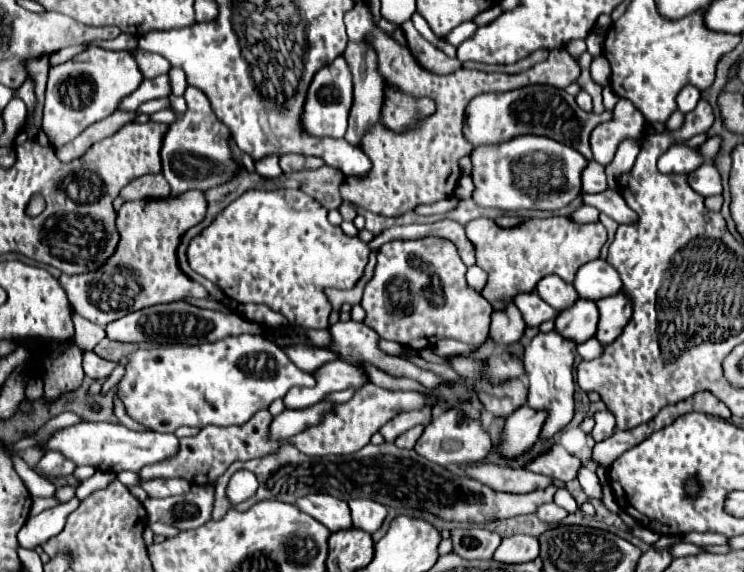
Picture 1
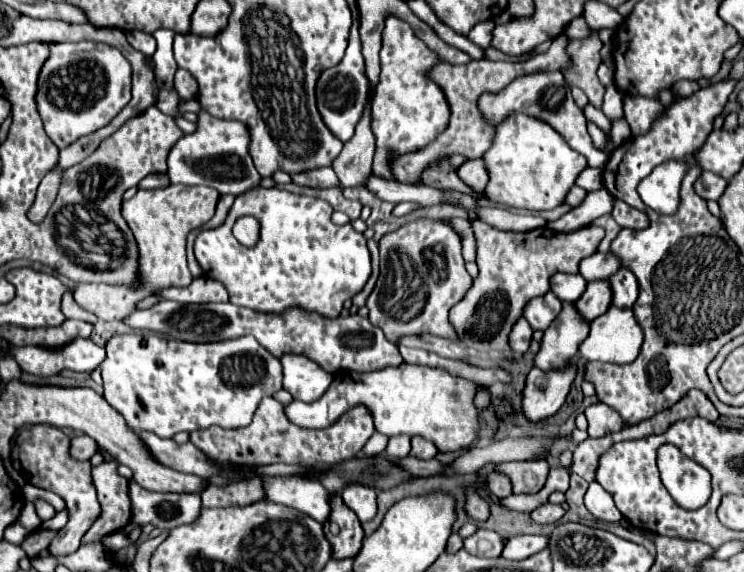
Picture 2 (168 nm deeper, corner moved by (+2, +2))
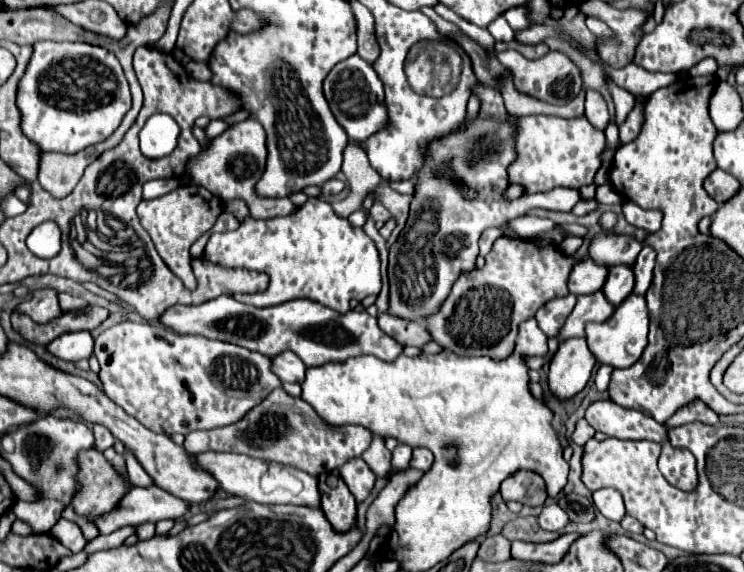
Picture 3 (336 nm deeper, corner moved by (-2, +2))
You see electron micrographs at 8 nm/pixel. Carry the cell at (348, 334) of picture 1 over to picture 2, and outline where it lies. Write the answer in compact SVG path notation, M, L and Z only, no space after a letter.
M162 300L148 310L136 310L124 320L130 328L138 330L154 330L162 332L164 336L186 340L186 342L222 342L240 336L252 334L268 352L276 358L284 354L302 354L326 372L338 370L354 370L354 372L372 372L384 366L398 366L402 364L402 356L398 346L384 338L384 332L374 326L368 318L358 314L348 318L326 318L318 316L316 312L308 312L304 308L288 308L282 314L264 314L250 308L234 306L232 302L226 304L178 304L170 300Z

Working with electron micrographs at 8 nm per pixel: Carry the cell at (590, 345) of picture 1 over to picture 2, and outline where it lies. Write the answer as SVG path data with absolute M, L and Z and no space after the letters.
M610 306L610 310L606 314L592 320L590 334L580 344L580 356L590 362L598 360L598 362L612 362L612 364L630 364L636 360L640 346L642 346L642 340L644 340L644 334L642 334L640 324L634 318L632 308Z

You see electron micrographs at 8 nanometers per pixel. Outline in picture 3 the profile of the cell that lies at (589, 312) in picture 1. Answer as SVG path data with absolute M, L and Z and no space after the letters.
M612 266L608 270L608 280L604 282L604 296L612 306L620 306L634 288L634 274L630 266Z

